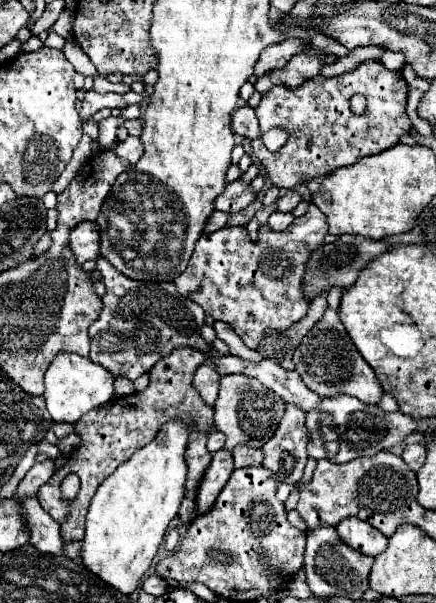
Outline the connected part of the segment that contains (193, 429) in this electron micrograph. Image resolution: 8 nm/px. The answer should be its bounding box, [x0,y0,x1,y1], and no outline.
[36,350,214,544]

